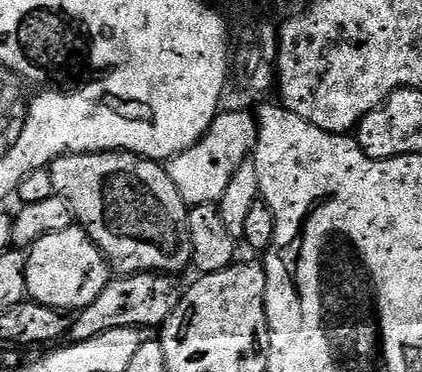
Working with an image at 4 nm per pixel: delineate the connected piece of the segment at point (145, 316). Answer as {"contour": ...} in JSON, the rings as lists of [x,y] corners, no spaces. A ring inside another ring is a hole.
{"contour":[[[128,274],[118,276],[111,280],[96,296],[88,308],[77,311],[76,317],[71,321],[70,342],[83,342],[92,340],[104,332],[112,332],[116,328],[128,328],[138,330],[142,326],[161,327],[172,316],[172,312],[178,307],[180,297],[180,286],[173,277],[168,274]]]}

